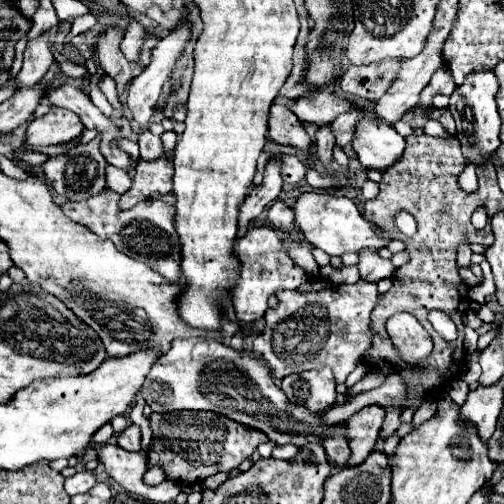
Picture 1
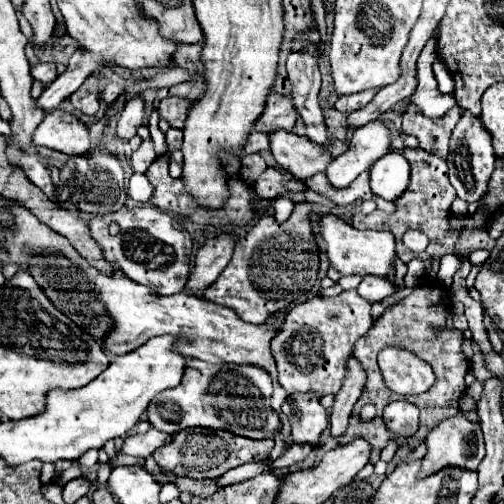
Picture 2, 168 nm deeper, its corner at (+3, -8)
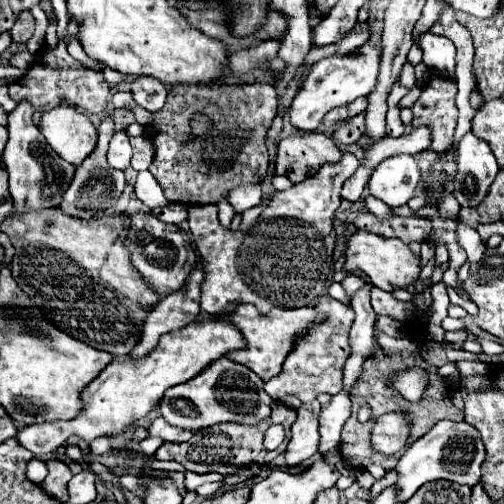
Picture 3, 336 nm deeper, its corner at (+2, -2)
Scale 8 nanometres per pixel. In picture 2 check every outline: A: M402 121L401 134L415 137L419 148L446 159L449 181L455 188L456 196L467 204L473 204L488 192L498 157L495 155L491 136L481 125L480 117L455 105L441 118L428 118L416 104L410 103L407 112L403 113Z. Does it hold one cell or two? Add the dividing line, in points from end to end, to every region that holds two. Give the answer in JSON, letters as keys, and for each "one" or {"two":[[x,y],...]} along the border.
{"A":{"two":[[464,111],[450,134],[446,159]]}}

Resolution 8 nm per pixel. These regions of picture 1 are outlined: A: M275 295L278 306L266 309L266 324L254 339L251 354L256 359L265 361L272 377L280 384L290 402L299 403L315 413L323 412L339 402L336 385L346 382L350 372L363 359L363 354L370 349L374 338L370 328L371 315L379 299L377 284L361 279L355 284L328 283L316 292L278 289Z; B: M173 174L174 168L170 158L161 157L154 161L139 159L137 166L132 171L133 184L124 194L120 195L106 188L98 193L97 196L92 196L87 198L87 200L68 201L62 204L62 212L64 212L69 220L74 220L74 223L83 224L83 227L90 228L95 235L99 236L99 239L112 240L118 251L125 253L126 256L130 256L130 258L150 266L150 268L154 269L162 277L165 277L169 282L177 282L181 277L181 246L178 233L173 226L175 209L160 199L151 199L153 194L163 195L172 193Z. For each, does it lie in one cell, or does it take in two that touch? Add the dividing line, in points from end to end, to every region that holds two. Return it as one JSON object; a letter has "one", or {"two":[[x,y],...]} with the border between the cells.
{"A":{"two":[[279,383],[288,374],[296,374],[318,366],[328,366],[337,383]]},"B":{"two":[[121,195],[118,204],[122,209],[130,208],[142,200],[150,199]]}}

